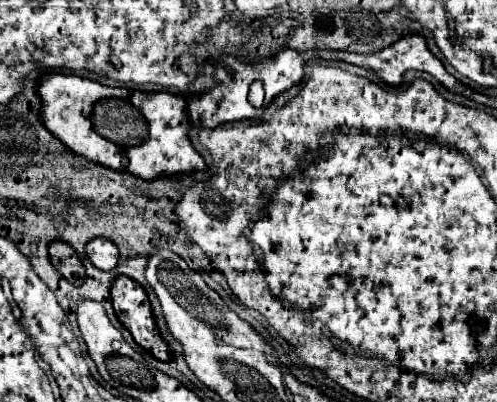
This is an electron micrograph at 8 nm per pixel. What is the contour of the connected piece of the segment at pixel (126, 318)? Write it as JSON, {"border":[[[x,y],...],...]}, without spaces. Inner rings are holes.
{"border":[[[117,277],[111,287],[111,297],[119,321],[131,331],[135,343],[149,351],[155,359],[171,361],[169,347],[159,333],[145,289],[129,277]]]}

